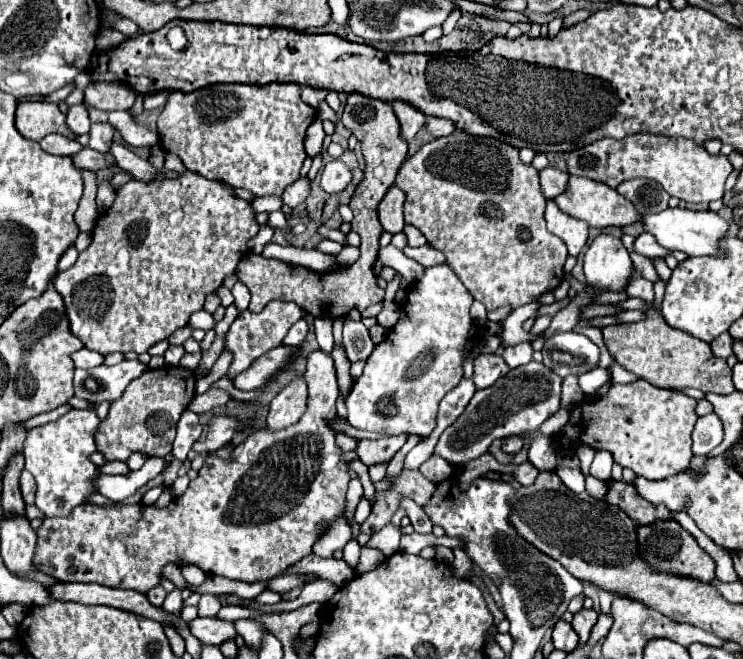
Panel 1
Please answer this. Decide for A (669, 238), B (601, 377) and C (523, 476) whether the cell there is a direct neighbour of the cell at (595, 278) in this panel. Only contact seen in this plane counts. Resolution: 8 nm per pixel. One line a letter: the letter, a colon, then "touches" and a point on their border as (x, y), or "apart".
A: apart
B: apart
C: apart

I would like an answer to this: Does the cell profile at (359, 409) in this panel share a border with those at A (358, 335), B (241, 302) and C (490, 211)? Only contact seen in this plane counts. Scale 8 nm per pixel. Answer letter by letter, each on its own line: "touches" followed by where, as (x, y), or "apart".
A: touches (370, 354)
B: apart
C: touches (460, 280)

